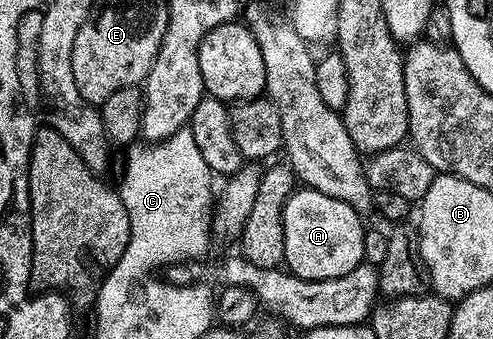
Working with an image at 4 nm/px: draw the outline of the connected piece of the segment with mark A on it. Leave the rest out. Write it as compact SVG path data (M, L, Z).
M303 186L291 193L285 202L283 225L285 226L285 254L283 259L292 276L300 276L306 280L324 280L325 278L341 278L341 274L349 274L363 259L364 217L353 206L341 202L337 198L329 198L329 194L321 194L317 190Z

